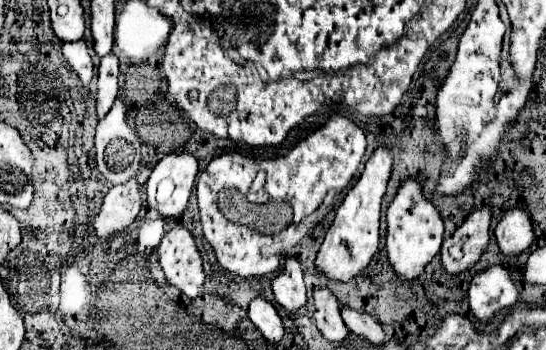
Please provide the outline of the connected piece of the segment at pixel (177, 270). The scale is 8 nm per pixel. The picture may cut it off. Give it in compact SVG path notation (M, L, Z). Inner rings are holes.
M175 227L159 243L159 265L169 285L177 287L187 297L197 297L205 281L203 263L191 233L185 227Z

